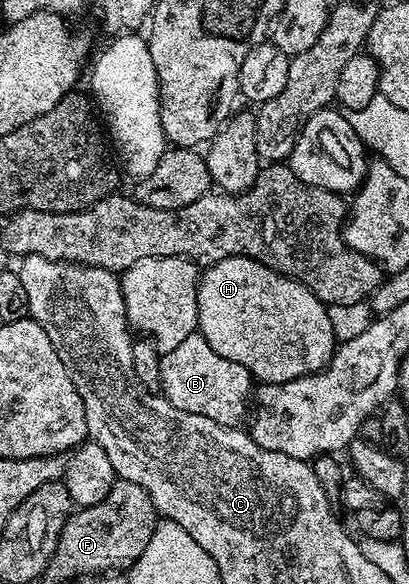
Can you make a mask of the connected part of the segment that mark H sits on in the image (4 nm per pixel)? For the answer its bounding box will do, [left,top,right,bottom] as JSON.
[197,256,336,384]

